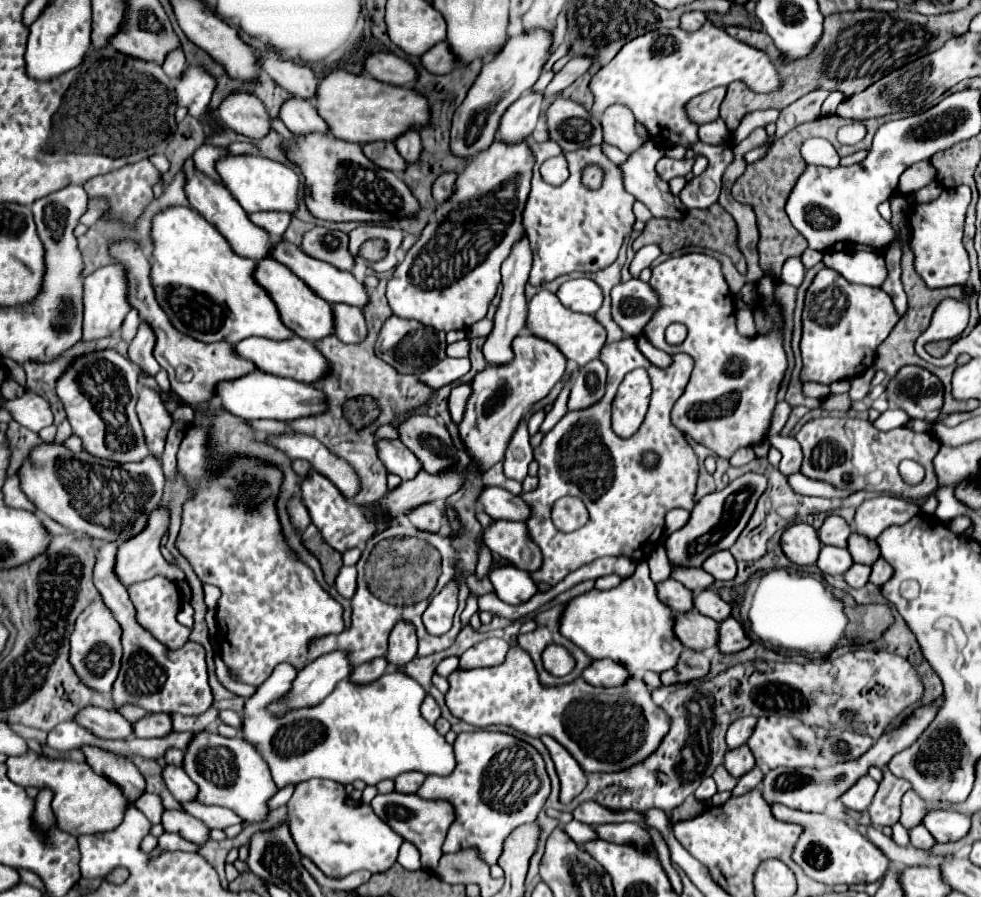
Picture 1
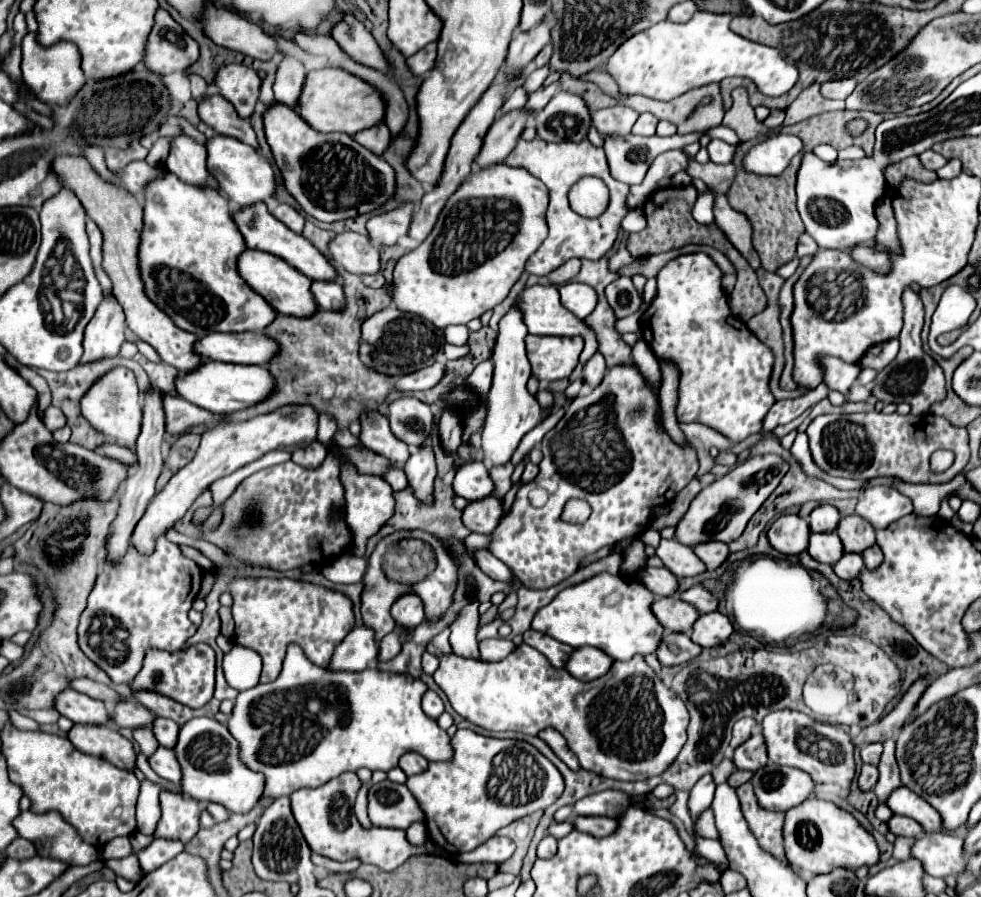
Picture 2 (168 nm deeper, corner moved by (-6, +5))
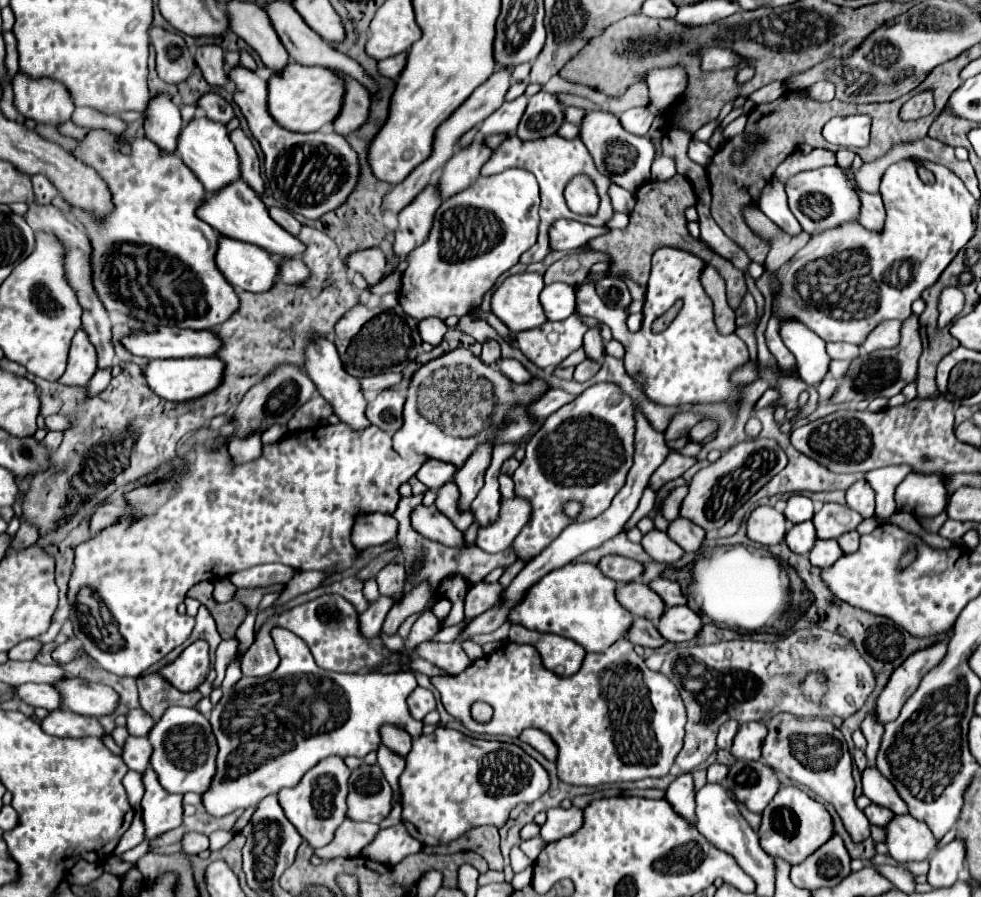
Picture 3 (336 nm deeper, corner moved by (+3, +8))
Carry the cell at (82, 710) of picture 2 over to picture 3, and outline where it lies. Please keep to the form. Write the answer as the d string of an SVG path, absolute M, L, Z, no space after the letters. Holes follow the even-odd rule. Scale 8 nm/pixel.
M23 684L17 688L17 694L23 702L31 706L41 706L47 710L59 710L61 708L61 692L51 684Z

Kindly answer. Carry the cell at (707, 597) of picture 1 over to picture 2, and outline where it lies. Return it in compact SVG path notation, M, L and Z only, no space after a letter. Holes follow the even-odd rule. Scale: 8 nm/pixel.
M694 585L688 591L682 591L680 599L694 605L700 613L710 613L710 611L716 611L718 607L718 599L712 597L712 593L708 593L702 585Z

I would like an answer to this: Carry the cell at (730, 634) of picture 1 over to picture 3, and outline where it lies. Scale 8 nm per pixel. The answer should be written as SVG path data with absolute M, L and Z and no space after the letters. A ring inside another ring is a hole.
M673 606L667 608L661 620L657 622L657 630L669 642L687 642L693 640L703 628L703 620L689 606Z

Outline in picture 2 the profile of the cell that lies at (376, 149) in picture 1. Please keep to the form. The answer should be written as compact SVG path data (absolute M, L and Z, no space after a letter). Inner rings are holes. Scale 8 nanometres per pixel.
M376 123L364 131L358 131L356 135L352 135L354 141L358 141L360 145L364 145L366 149L370 149L376 155L382 155L382 151L388 147L392 135L390 129L386 127L386 123Z

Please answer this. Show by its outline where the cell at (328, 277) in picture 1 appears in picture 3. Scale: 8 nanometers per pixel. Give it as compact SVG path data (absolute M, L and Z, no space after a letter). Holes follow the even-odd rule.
M237 180L237 182L229 184L227 188L223 188L221 192L207 198L205 204L197 210L197 214L201 220L205 220L209 226L213 226L219 234L233 238L233 240L255 244L255 246L267 250L269 254L275 254L279 260L289 260L289 258L303 254L305 244L299 238L291 236L287 230L279 228L279 224L275 224L275 220L271 220L267 206L261 202L261 198L255 194L255 190L249 188L243 180Z

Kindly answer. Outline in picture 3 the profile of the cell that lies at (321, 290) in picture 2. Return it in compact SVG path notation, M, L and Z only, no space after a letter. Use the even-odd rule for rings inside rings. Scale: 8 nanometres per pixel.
M293 258L293 260L283 260L281 262L281 272L279 272L279 280L283 284L303 284L303 280L307 280L311 272L307 272L307 266L303 264L301 258Z

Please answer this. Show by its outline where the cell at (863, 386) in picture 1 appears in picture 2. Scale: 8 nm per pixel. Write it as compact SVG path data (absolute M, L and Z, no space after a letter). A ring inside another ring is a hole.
M822 355L820 357L820 367L822 367L822 383L830 391L840 391L842 395L848 393L850 385L856 381L860 367L854 363L842 363L842 359L836 359L832 355Z

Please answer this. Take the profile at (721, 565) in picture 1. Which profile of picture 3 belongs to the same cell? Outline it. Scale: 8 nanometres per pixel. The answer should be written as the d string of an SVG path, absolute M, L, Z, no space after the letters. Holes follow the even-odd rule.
M677 518L669 524L667 534L685 550L685 552L697 552L703 546L705 540L705 530L699 528L697 524Z

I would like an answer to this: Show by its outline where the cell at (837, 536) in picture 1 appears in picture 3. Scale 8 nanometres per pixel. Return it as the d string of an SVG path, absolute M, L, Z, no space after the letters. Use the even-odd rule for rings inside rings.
M791 496L789 502L787 502L787 508L785 508L785 518L789 520L789 524L801 524L801 522L807 522L811 520L811 516L815 514L815 508L813 508L813 502L811 498L807 496Z

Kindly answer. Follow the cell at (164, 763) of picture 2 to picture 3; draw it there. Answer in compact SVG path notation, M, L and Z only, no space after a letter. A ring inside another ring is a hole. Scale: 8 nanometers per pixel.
M129 736L123 748L123 762L129 766L129 770L135 772L145 772L149 768L151 760L151 744L147 738L135 738Z

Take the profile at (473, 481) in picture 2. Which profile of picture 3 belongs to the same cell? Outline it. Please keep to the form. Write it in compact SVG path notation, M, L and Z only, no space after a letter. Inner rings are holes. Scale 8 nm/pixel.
M429 460L427 464L421 466L421 470L417 472L417 478L431 490L441 488L443 484L453 482L455 472L459 468L455 468L455 464L445 464L443 460Z

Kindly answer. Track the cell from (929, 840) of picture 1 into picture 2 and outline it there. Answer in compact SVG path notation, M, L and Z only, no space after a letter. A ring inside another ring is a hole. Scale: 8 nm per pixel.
M892 815L888 819L888 831L894 833L894 835L904 835L904 837L916 837L920 835L920 831L924 831L920 827L920 823L908 819L908 817L902 817L902 815Z

